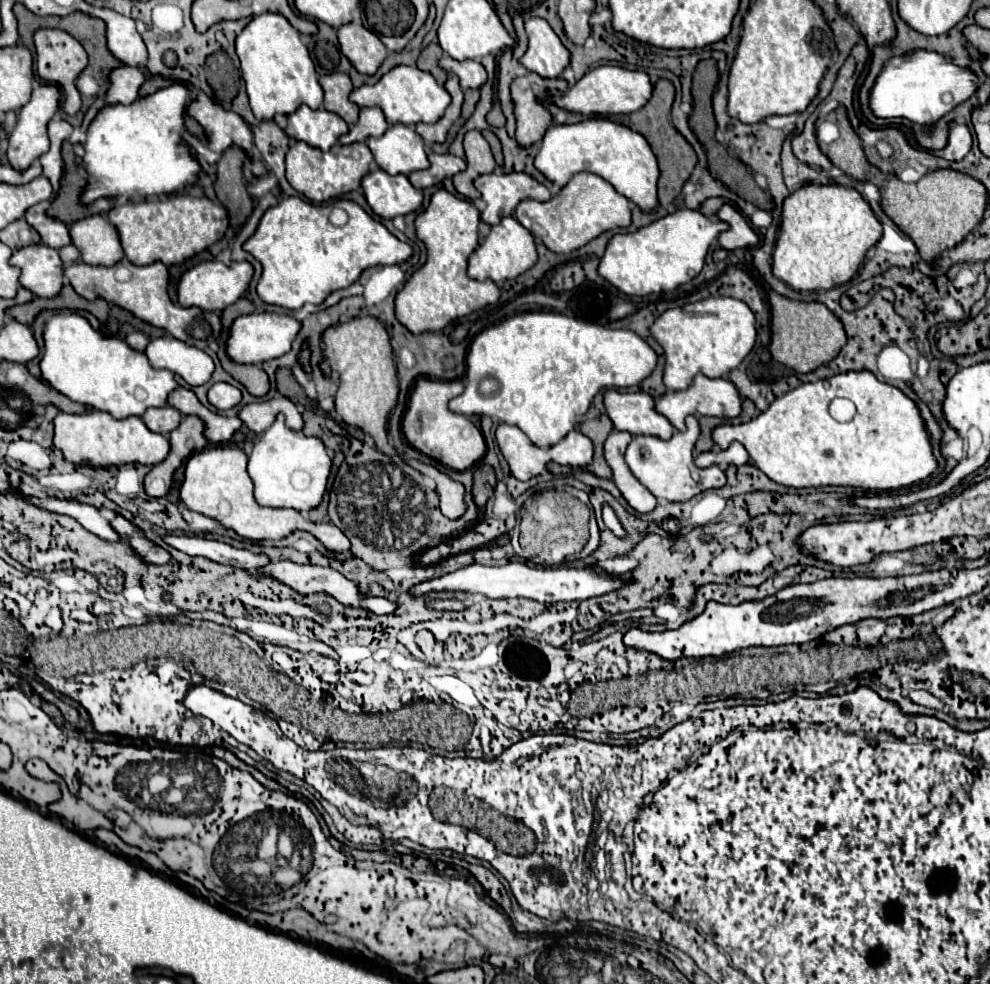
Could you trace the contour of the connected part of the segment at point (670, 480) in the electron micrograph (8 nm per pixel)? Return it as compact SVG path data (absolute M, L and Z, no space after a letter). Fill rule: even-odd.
M696 417L686 419L686 431L680 433L676 431L672 439L662 441L656 437L646 437L646 435L636 435L626 451L626 463L634 477L656 497L656 499L666 499L666 501L688 501L694 495L708 491L708 489L720 489L726 485L726 475L720 467L708 467L700 469L694 465L694 443L700 435L700 427ZM640 449L646 449L646 455L642 457Z

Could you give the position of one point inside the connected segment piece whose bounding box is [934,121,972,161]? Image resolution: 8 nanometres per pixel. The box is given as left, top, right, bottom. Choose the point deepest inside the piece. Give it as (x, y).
(960, 142)

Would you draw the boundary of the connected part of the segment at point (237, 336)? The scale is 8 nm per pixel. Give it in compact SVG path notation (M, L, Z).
M252 313L252 315L242 315L234 321L230 329L230 339L228 339L228 355L236 363L252 363L260 365L268 359L282 357L292 349L292 343L296 335L300 333L300 323L290 317L290 315L276 315L276 313Z

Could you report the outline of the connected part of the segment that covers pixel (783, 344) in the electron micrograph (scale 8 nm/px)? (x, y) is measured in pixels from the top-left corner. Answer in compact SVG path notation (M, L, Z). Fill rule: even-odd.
M776 293L776 301L768 301L772 309L772 359L794 369L796 373L810 373L824 363L830 363L846 343L846 331L836 315L822 303L792 301ZM810 305L810 317L808 317ZM810 325L810 327L808 327Z

